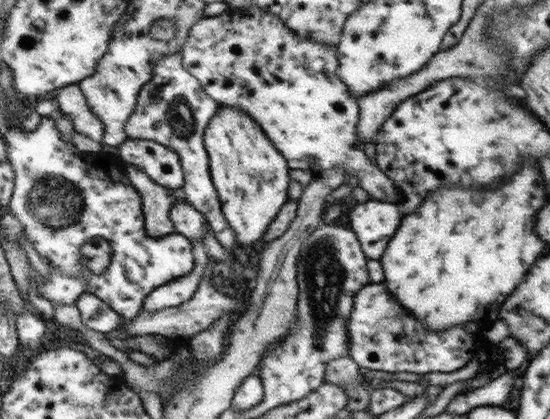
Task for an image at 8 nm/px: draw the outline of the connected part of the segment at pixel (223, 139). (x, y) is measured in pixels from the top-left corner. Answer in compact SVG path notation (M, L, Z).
M225 106L206 131L206 143L212 159L212 174L229 225L237 233L237 241L245 255L255 243L263 240L271 229L277 215L288 202L291 179L285 157L273 147L264 127L248 112L240 107Z

